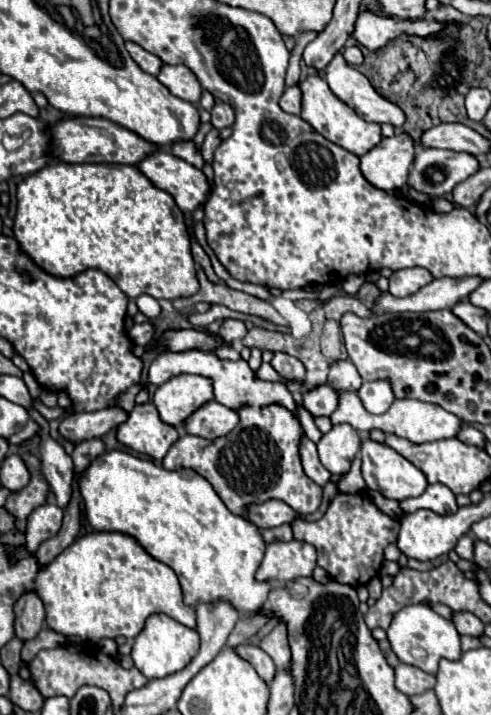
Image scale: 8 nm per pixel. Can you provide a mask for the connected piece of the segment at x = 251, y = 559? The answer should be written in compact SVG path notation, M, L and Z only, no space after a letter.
M112 450L92 460L88 468L78 474L78 490L90 526L98 532L120 532L132 536L152 558L170 566L180 580L184 602L188 606L228 600L238 610L254 612L268 598L270 584L254 580L256 568L264 556L264 542L258 528L250 520L234 516L200 474L188 468L166 470L152 460L144 460L122 450Z

